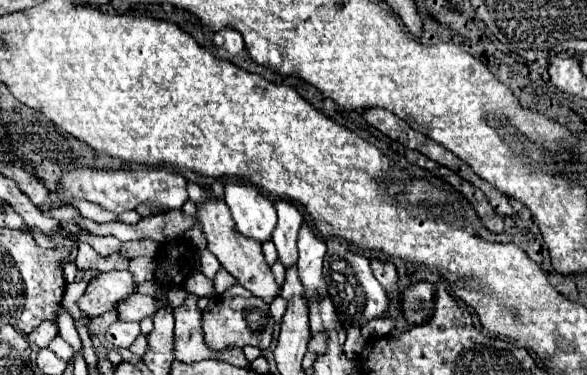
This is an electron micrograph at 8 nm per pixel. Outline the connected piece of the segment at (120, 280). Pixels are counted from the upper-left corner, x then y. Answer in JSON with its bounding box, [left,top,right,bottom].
[77,272,137,324]

